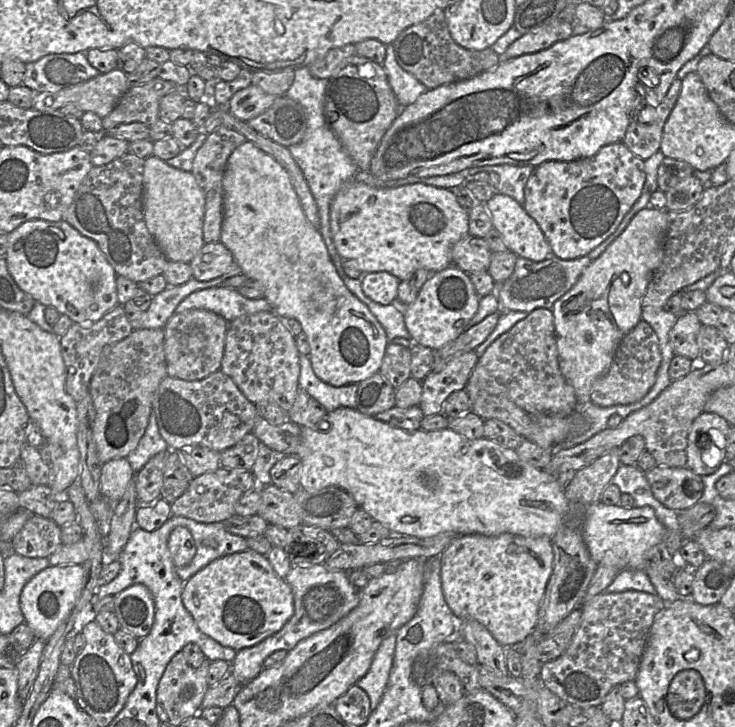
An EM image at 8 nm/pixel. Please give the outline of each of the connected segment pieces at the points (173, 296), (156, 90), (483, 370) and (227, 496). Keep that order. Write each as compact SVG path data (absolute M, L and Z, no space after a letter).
M192 278L182 285L168 285L152 297L150 306L143 313L141 329L163 329L183 299L194 291L212 287L215 287L214 279L202 282Z
M159 77L130 87L113 111L103 118L104 131L111 130L120 124L133 122L152 126L159 119L161 98L176 88L174 82Z
M533 310L490 344L478 359L465 390L469 396L470 407L478 392L484 390L490 395L507 398L531 416L572 415L577 408L577 397L574 388L559 369L552 310Z
M220 466L212 472L194 477L186 491L171 506L172 515L201 523L223 522L235 515L235 504L247 491L258 486L252 471Z

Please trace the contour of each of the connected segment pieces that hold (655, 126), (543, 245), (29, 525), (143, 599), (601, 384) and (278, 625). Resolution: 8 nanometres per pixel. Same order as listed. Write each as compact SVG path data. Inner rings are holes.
M675 78L662 102L655 106L655 117L649 123L641 123L638 116L641 110L638 111L637 117L634 117L630 122L624 138L623 144L635 156L643 161L651 157L660 148L663 128L667 121L671 110L673 109L680 90L682 80Z
M495 193L485 206L508 251L533 262L554 256L539 225L513 198Z
M33 514L14 536L12 548L22 556L49 558L62 545L61 529L51 518Z
M134 584L114 595L114 610L122 628L137 639L147 636L155 619L153 596L144 584Z
M643 319L620 342L608 371L592 385L591 401L600 407L627 405L641 400L656 381L662 361L659 339Z
M247 549L217 558L185 581L182 602L198 628L236 651L278 632L294 613L290 585L273 570L266 555Z

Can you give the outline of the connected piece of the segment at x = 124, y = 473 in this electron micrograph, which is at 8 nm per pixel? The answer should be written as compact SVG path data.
M116 458L103 463L100 478L102 496L116 504L135 474L127 458Z

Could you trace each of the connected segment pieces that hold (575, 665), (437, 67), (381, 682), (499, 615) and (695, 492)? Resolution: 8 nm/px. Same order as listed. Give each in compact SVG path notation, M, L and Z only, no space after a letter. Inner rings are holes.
M640 591L602 592L585 600L580 607L580 626L573 635L568 648L556 660L542 666L541 679L544 687L573 706L583 709L601 706L606 695L615 686L635 680L650 629L656 617L665 609L666 604L657 594L652 595Z
M436 11L429 18L402 31L392 43L397 63L402 69L417 78L427 89L470 79L480 73L494 69L500 56L491 47L482 51L469 50L458 45L451 37L444 11Z
M393 633L382 641L368 672L356 682L356 685L367 693L371 711L377 707L386 689L393 665L395 646L396 633Z
M510 533L497 536L458 535L440 555L441 587L451 612L459 619L474 619L482 624L504 648L520 646L532 633L538 611L553 572L551 538L525 537Z
M656 465L645 472L654 497L669 509L678 513L699 502L704 485L701 476L685 467Z

